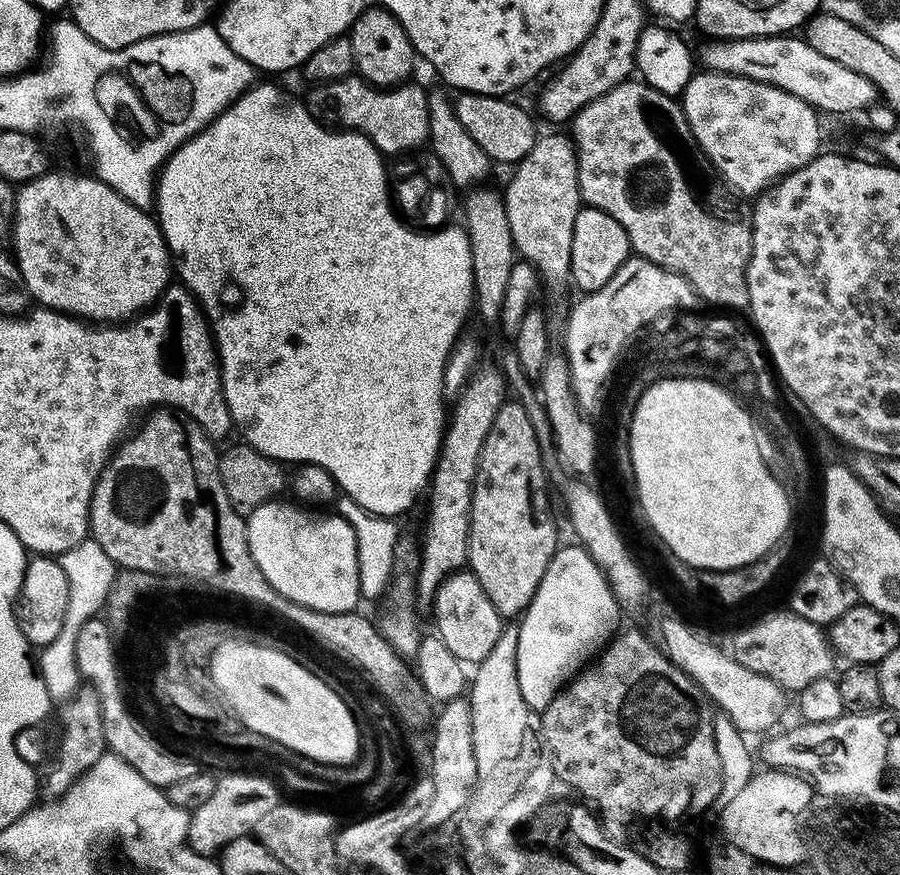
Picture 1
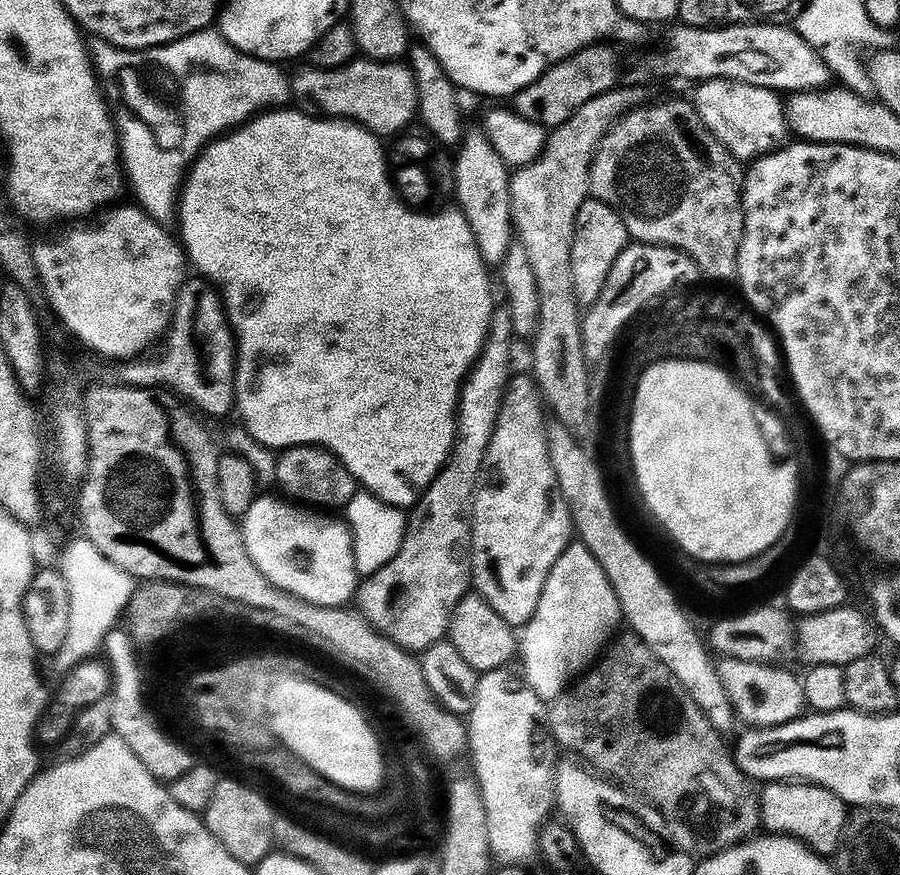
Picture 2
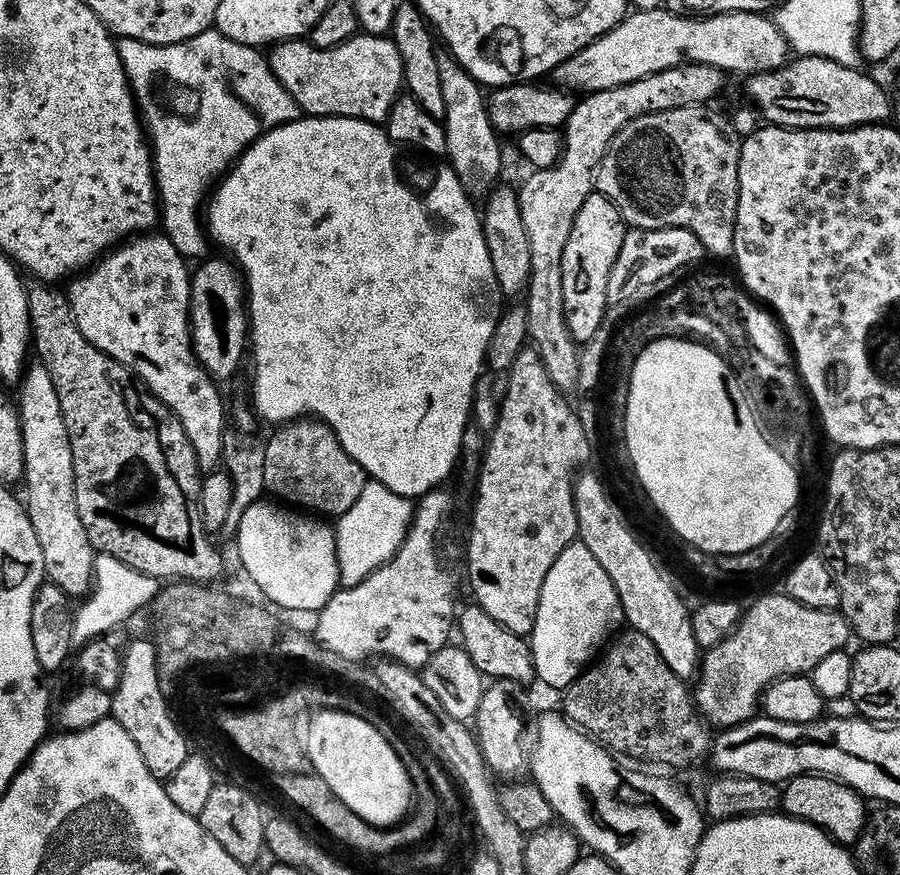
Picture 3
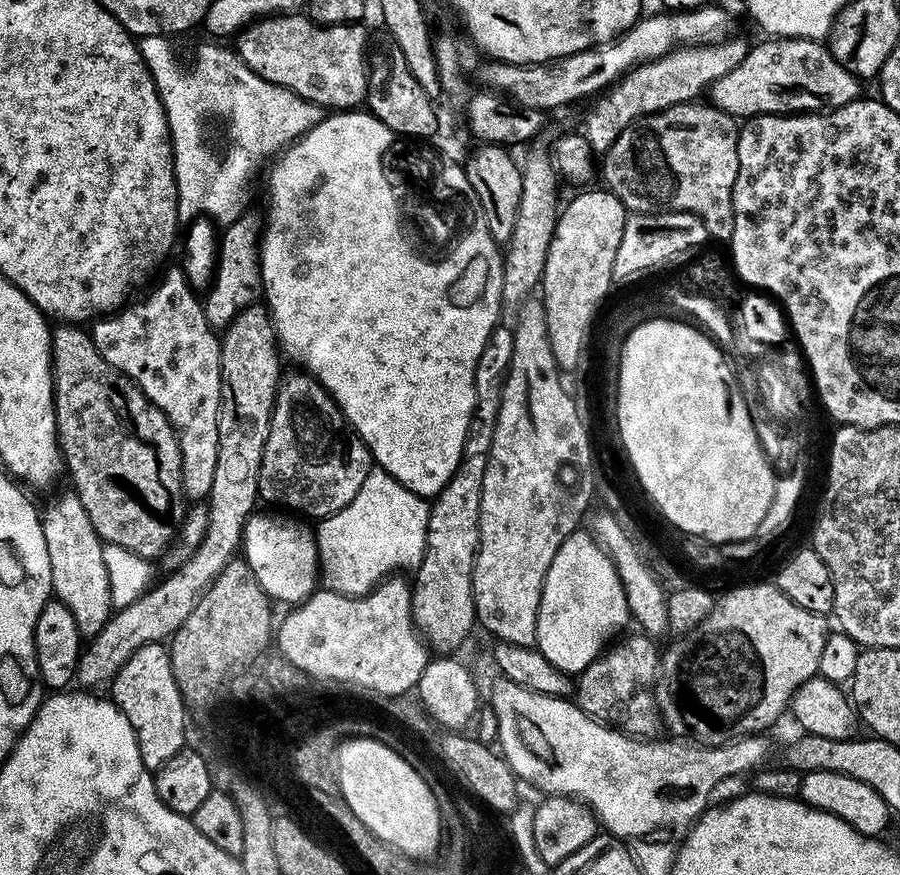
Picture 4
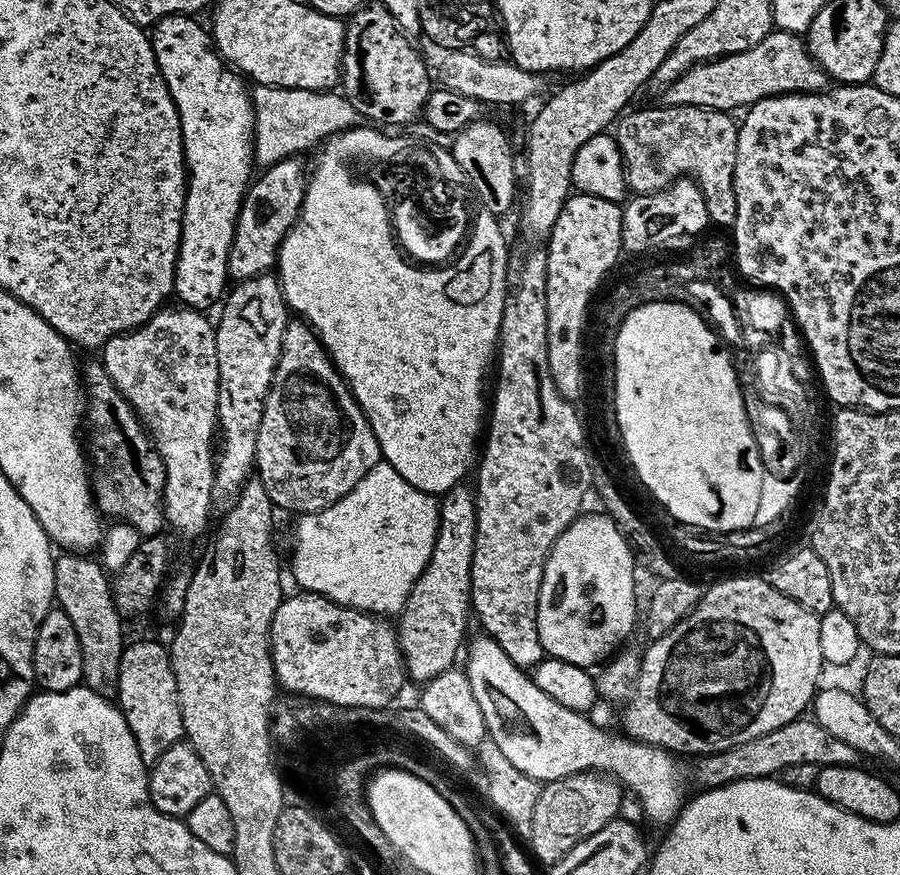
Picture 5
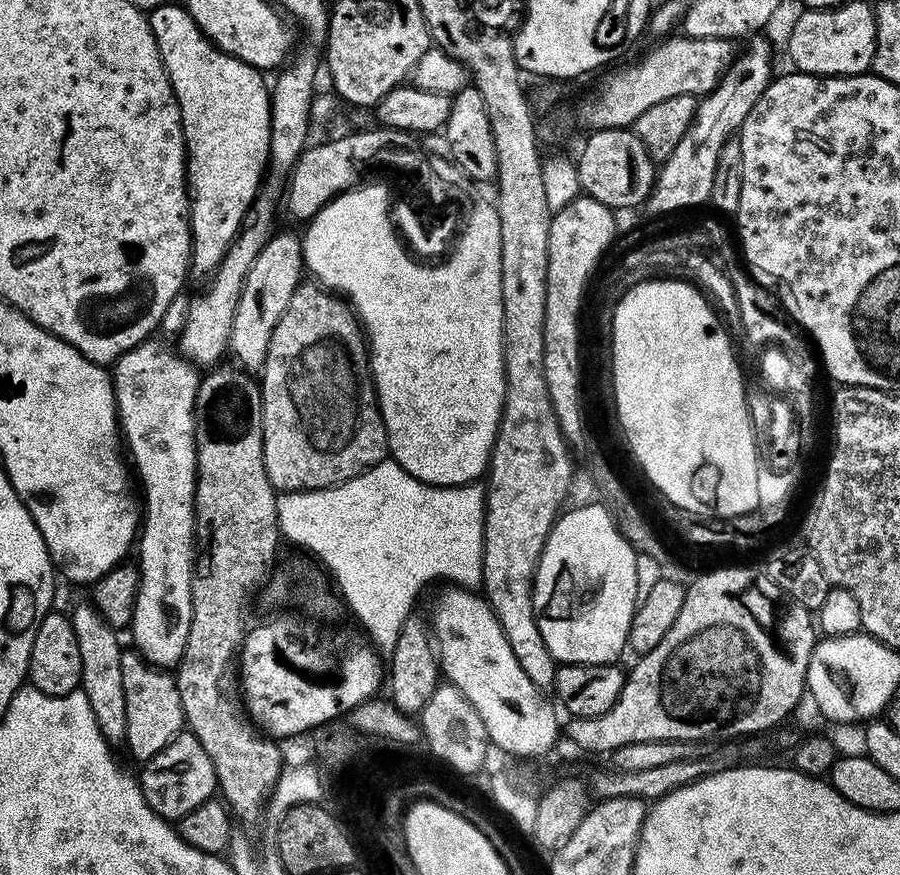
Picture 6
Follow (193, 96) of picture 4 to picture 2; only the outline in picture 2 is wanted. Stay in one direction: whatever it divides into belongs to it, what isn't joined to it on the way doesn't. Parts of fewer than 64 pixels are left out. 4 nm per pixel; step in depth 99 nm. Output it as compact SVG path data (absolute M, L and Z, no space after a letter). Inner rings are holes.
M216 30L195 32L173 44L136 48L132 52L115 48L105 40L93 39L90 55L114 117L127 187L136 195L135 203L165 226L177 219L180 189L200 150L253 116L287 105L290 100L290 76L280 69L283 67L279 63L261 60L259 55L230 46Z

